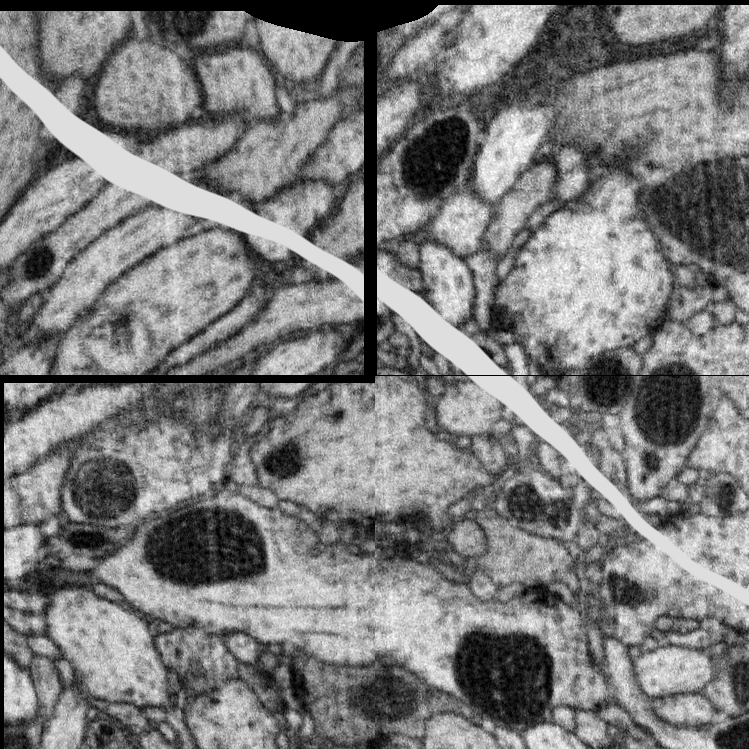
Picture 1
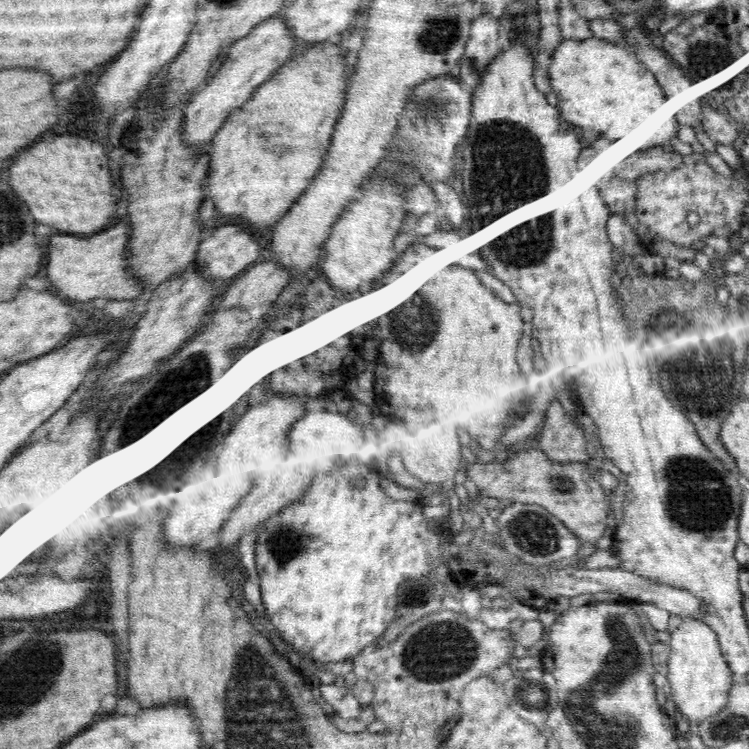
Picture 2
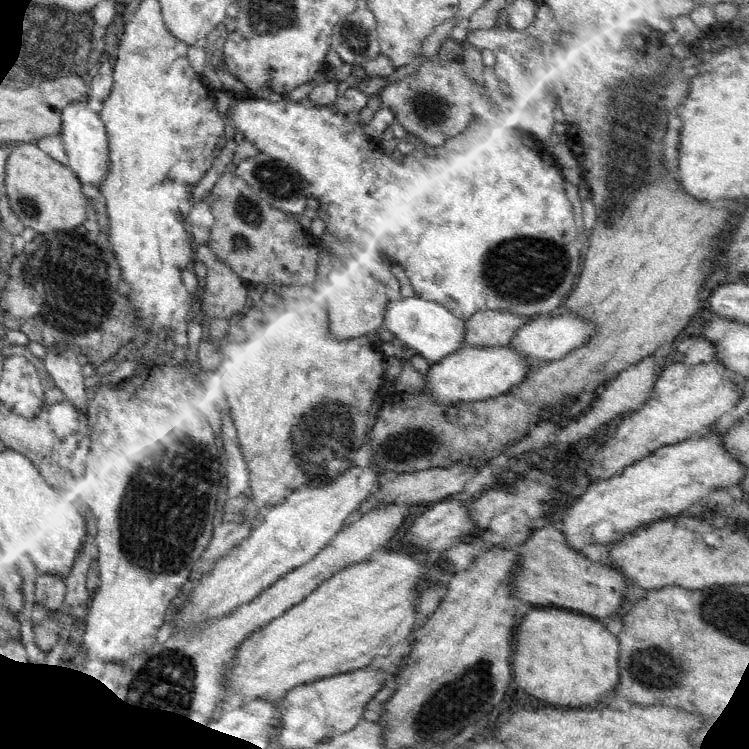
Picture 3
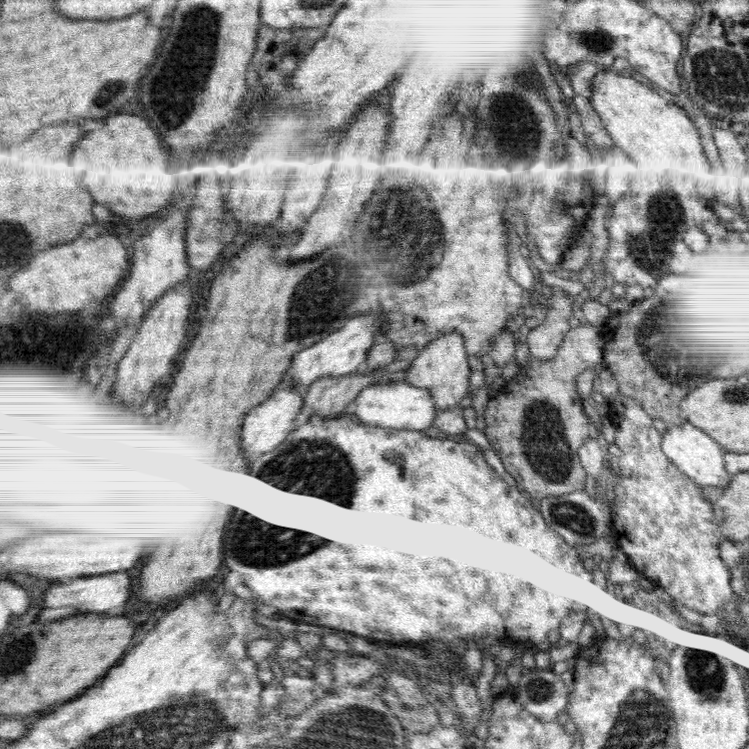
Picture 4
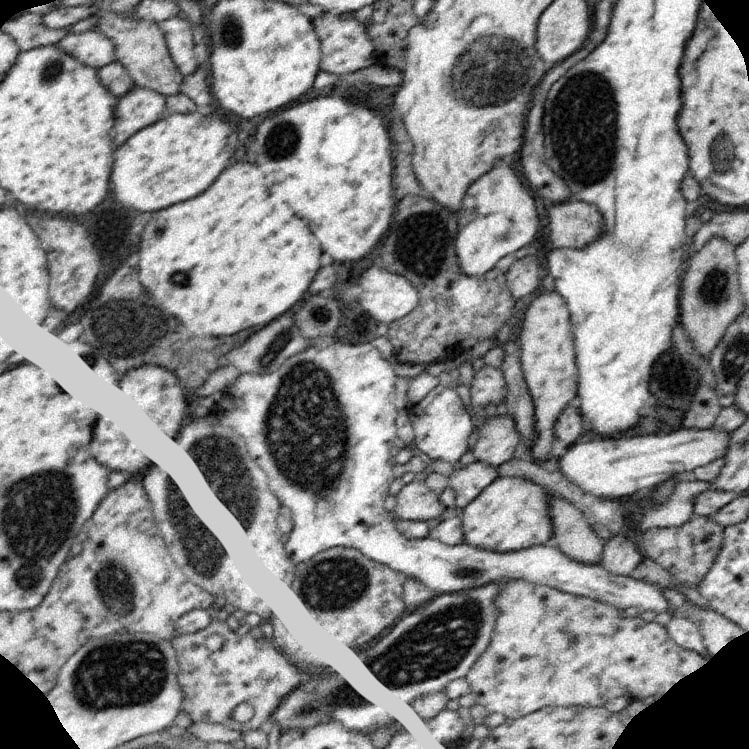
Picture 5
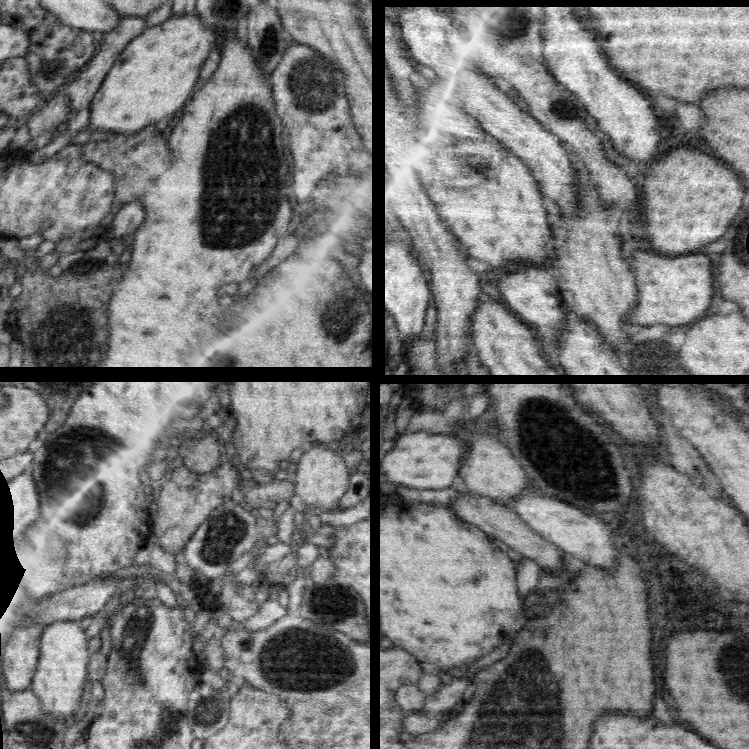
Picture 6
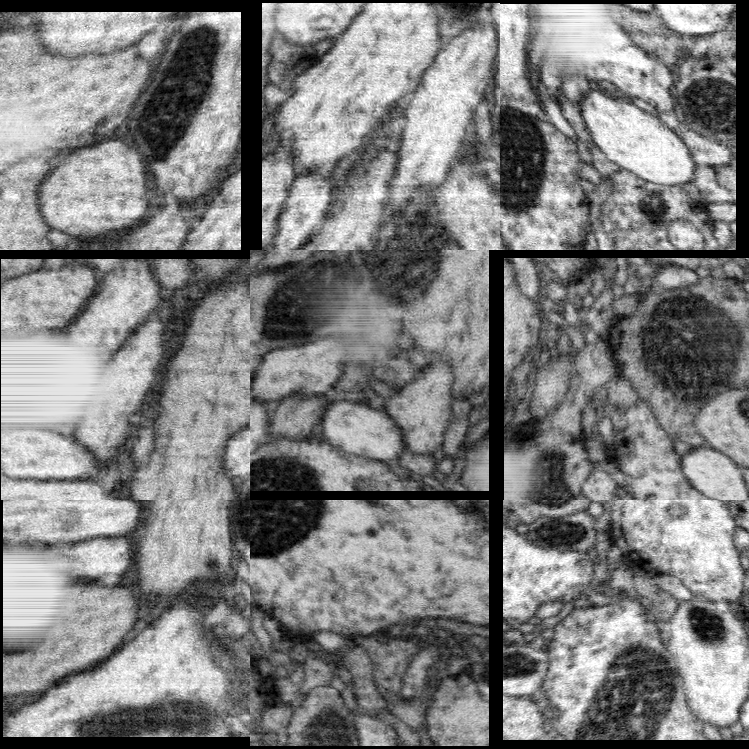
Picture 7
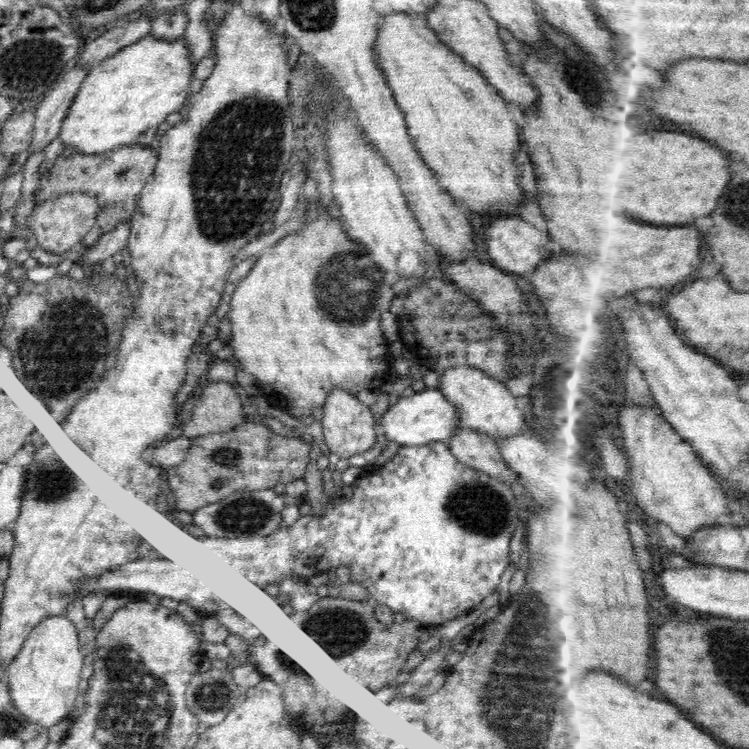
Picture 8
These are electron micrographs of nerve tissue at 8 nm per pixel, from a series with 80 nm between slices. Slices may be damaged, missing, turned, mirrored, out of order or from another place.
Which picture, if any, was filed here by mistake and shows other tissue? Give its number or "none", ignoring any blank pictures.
5

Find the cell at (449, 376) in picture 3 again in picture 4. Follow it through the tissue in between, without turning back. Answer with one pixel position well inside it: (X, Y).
(340, 354)

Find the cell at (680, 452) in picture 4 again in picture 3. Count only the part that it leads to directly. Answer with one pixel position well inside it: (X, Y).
(85, 143)

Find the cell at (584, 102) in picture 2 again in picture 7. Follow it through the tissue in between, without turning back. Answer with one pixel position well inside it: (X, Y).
(637, 141)

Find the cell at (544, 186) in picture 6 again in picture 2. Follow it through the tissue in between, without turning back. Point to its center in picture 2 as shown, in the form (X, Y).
(256, 57)

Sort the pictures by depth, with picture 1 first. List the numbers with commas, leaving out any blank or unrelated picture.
1, 6, 2, 8, 3, 7, 4

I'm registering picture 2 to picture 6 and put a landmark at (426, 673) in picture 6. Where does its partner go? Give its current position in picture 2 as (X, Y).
(350, 671)

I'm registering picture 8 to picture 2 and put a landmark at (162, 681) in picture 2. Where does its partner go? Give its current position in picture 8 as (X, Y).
(618, 670)

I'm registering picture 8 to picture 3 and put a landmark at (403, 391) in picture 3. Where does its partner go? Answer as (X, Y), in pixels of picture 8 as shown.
(410, 350)

